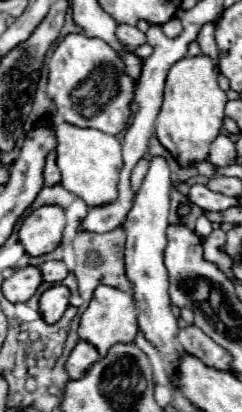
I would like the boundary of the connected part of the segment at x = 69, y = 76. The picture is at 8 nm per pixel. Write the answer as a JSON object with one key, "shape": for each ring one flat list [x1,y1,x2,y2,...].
{"shape":[[83,34,65,36,65,40,57,46,57,50,53,52,53,56,49,60,49,86,47,86,47,92,55,102,57,114,65,122,69,122,77,128,97,128,105,134,119,134,131,118,129,100,133,98,133,80,129,76,125,76,123,62,117,56,117,52,99,38,87,38]]}

